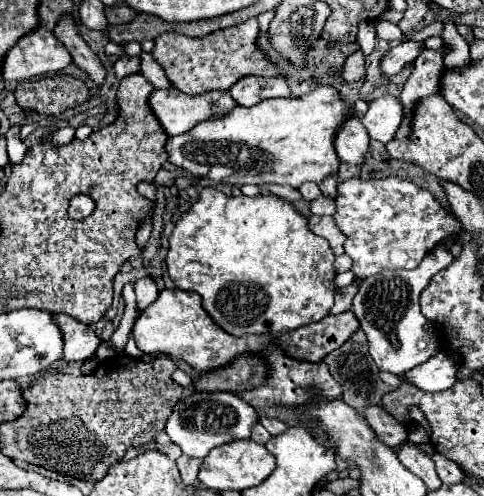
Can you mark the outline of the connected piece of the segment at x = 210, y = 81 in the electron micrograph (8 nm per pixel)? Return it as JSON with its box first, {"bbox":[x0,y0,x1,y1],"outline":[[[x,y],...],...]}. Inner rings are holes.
{"bbox":[151,17,285,95],"outline":[[[255,17],[247,19],[237,27],[213,31],[205,37],[187,37],[177,31],[167,31],[165,35],[159,35],[155,39],[155,49],[151,55],[165,69],[167,79],[173,83],[173,87],[189,95],[201,95],[215,89],[229,91],[229,87],[233,87],[233,83],[237,83],[237,79],[243,79],[245,75],[285,79],[285,71],[273,65],[269,55],[263,49],[259,49],[259,35],[261,31]]]}

